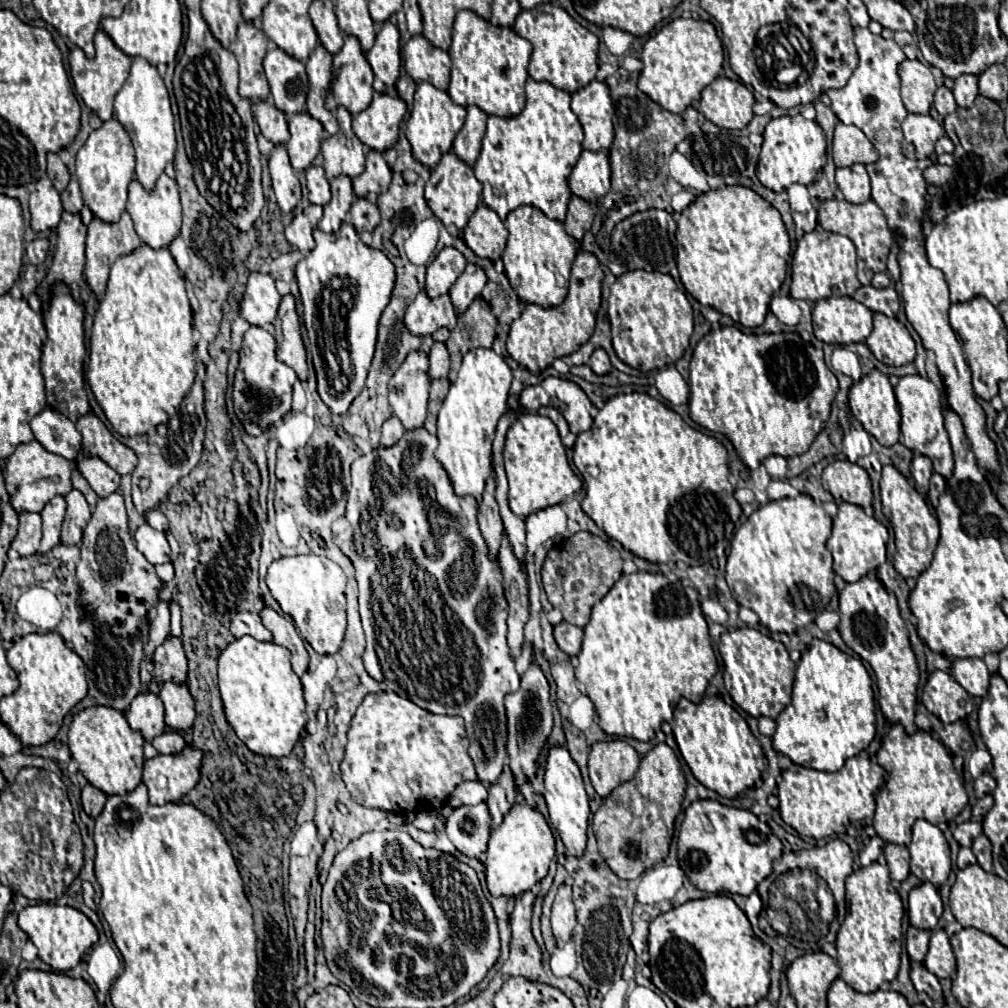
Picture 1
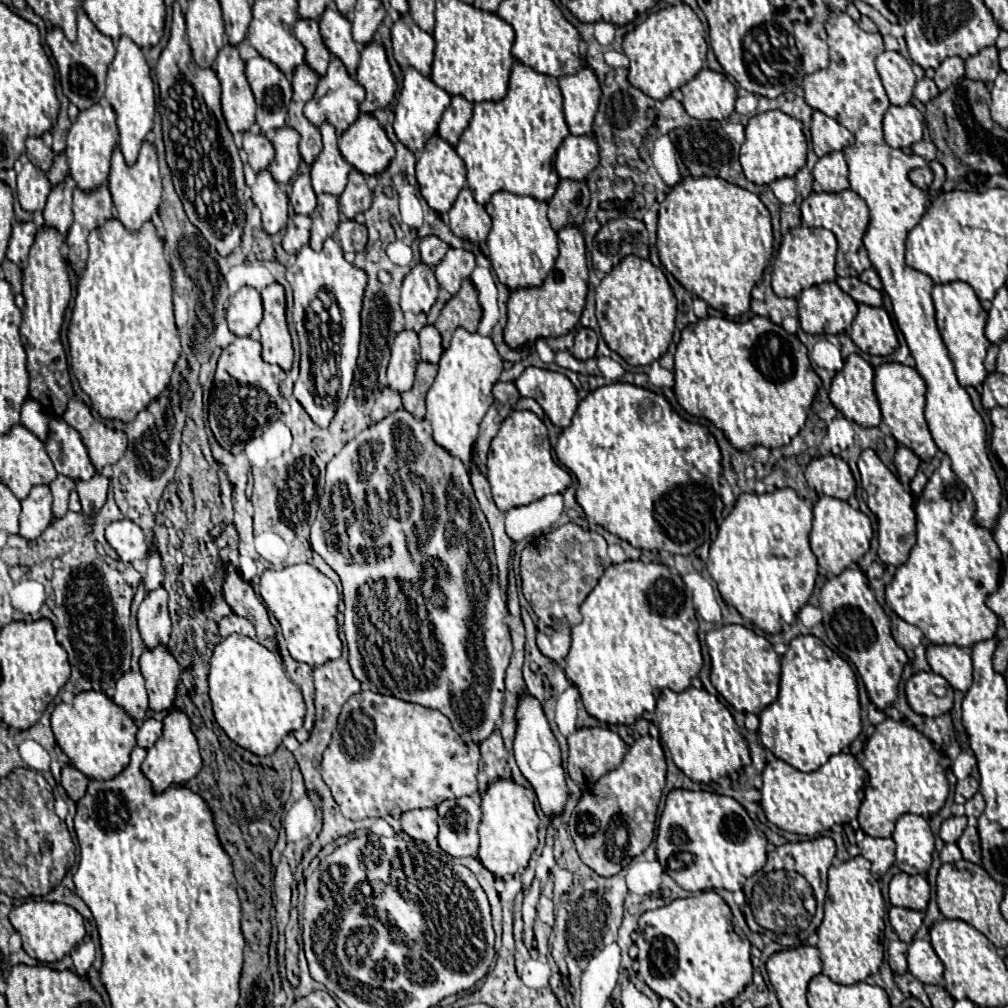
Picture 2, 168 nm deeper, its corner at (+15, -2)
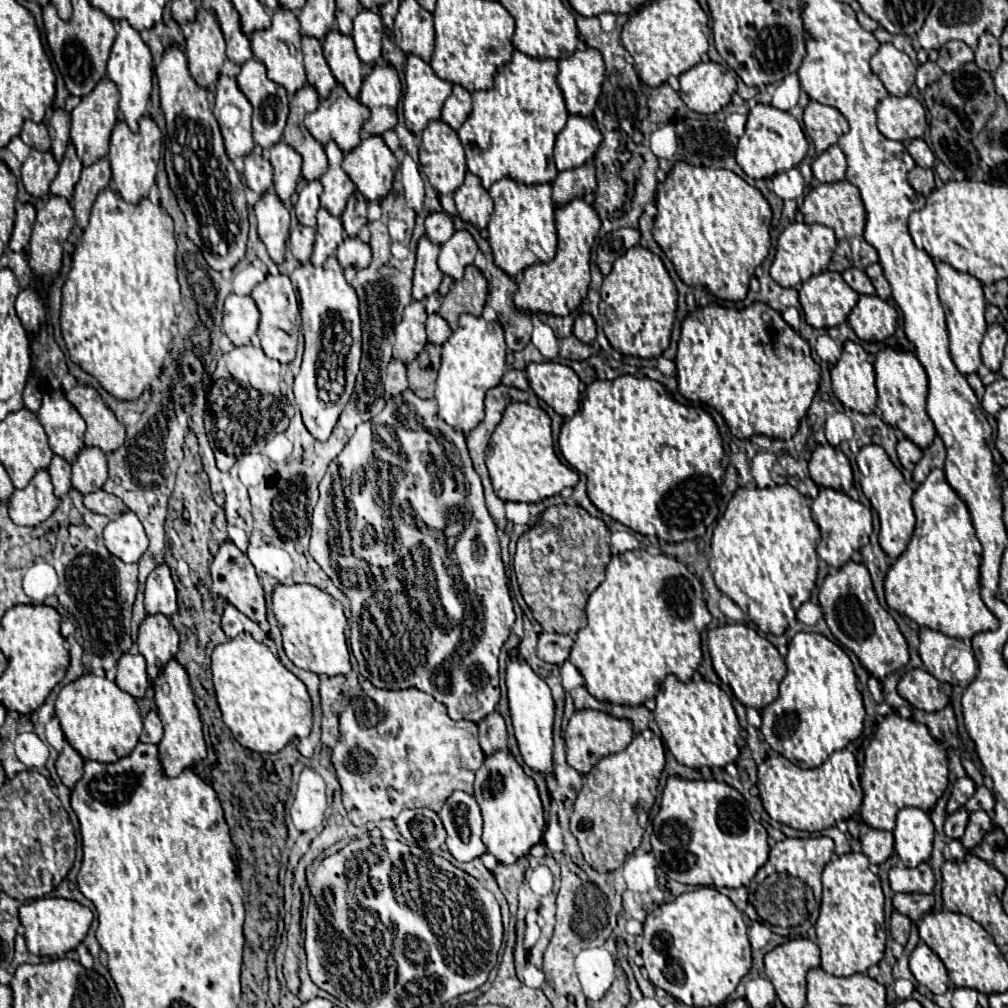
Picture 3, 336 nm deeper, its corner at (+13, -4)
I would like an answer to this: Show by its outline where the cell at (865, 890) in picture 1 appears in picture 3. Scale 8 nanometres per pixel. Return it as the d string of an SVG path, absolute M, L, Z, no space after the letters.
M848 852L828 862L822 872L822 906L816 922L818 946L822 950L822 970L834 976L866 972L884 956L884 894L880 878L870 872L870 862L862 852Z

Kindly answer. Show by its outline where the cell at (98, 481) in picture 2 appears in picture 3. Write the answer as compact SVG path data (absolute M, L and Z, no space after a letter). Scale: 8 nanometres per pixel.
M84 446L72 462L72 486L82 494L90 494L100 490L106 478L106 454L100 448Z

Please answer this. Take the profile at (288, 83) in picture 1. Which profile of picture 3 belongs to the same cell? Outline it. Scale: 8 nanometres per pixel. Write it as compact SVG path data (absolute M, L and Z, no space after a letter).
M248 60L246 64L242 64L240 74L236 76L238 88L242 90L242 94L250 100L254 114L252 114L252 138L260 148L270 148L274 144L280 142L282 138L282 130L286 126L286 118L288 118L288 96L286 90L272 82L266 76L266 66L258 60Z

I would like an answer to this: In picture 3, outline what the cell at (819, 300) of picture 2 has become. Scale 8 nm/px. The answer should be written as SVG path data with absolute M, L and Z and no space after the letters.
M832 270L812 276L800 288L800 304L804 308L806 322L812 328L830 328L846 322L858 296L860 294Z

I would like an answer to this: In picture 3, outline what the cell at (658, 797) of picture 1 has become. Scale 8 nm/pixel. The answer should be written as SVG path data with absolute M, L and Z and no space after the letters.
M646 730L646 732L636 734L632 738L632 742L624 750L604 756L584 776L584 786L578 792L578 798L574 802L574 814L570 816L570 830L576 836L586 862L594 870L610 872L610 870L620 868L624 864L626 856L640 846L640 840L642 840L642 834L644 834L644 826L648 822L648 812L654 806L656 788L658 788L658 780L660 780L662 768L664 768L664 744L662 744L662 740L656 734Z

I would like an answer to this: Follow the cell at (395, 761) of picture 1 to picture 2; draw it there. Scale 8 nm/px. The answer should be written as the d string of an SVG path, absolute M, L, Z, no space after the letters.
M360 692L340 712L338 728L322 758L322 778L346 818L386 814L400 818L408 810L474 796L478 762L478 746L464 744L442 712L394 696Z

